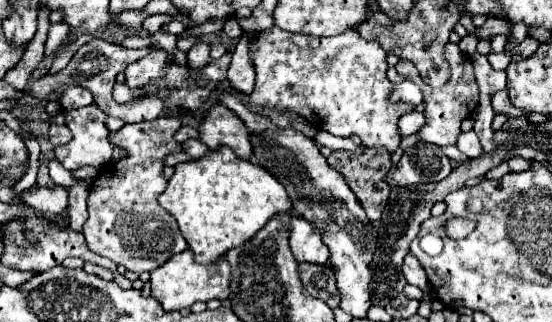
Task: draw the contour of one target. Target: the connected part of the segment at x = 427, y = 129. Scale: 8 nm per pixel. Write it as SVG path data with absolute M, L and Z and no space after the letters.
M448 42L446 44L446 60L450 64L450 80L448 84L444 84L442 88L430 88L418 74L416 66L408 60L400 60L396 64L396 70L398 74L402 74L406 80L418 84L422 88L422 94L424 94L424 102L426 102L426 124L422 126L422 130L418 132L420 140L424 142L430 142L430 144L436 144L436 146L448 146L448 144L456 144L456 138L460 134L460 122L468 116L474 114L474 110L479 105L479 88L476 84L476 78L472 76L472 60L468 56L464 56L458 48L458 44L452 44Z

